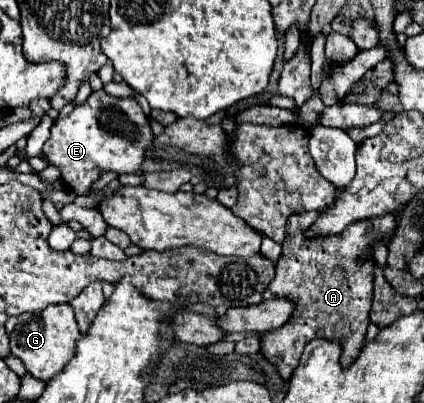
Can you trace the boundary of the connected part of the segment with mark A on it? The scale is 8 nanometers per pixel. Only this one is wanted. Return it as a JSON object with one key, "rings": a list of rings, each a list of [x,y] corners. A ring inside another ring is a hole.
{"rings":[[[322,211],[296,213],[288,219],[286,241],[282,255],[276,263],[276,277],[264,293],[264,299],[288,297],[294,301],[296,311],[286,325],[262,335],[262,355],[278,365],[284,379],[290,379],[304,345],[314,337],[336,339],[342,343],[342,367],[348,367],[364,347],[366,329],[370,325],[370,297],[374,295],[374,245],[392,237],[396,229],[396,215],[388,213],[376,219],[362,219],[346,227],[338,235],[308,237],[306,231],[322,215]],[[364,255],[370,259],[362,261]]]}

